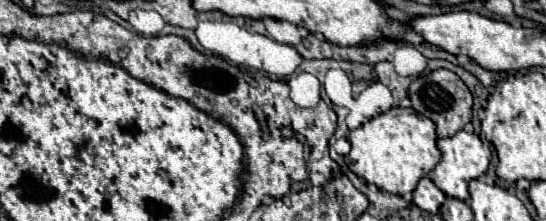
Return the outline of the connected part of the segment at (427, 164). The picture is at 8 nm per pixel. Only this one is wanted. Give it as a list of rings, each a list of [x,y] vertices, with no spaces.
[[[392,107],[390,111],[380,113],[350,131],[348,141],[352,143],[352,151],[348,155],[350,169],[366,183],[374,183],[378,189],[394,195],[410,193],[414,185],[440,161],[440,151],[436,147],[436,125],[414,109]]]

